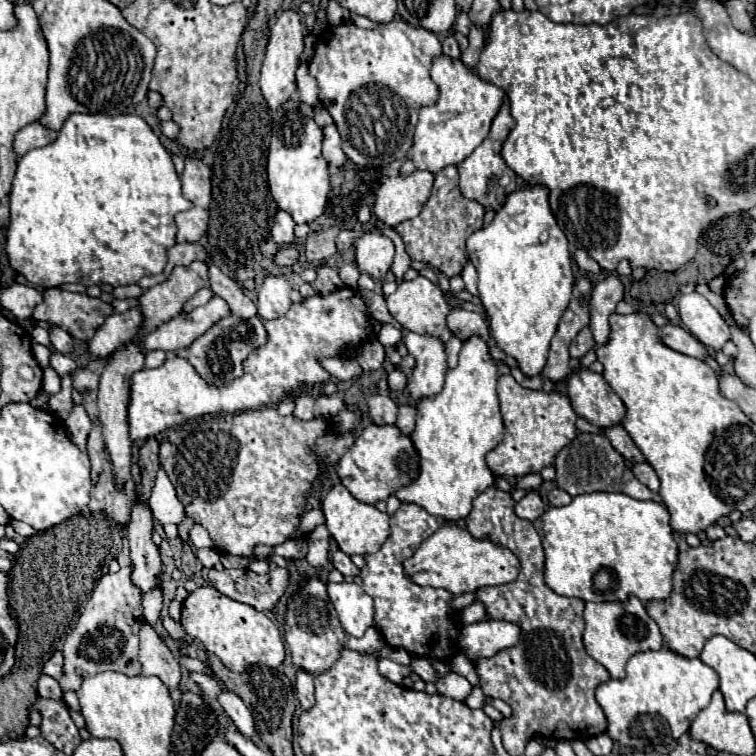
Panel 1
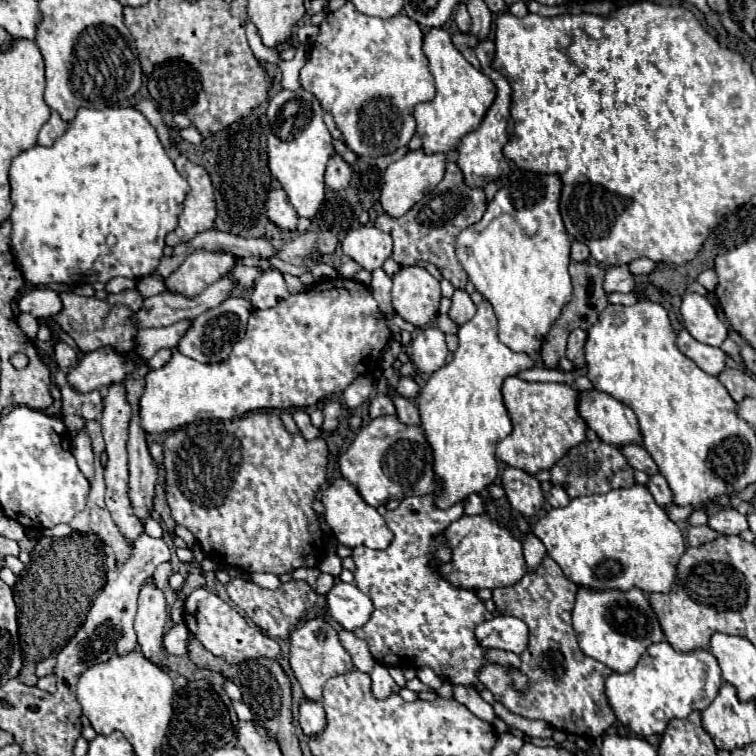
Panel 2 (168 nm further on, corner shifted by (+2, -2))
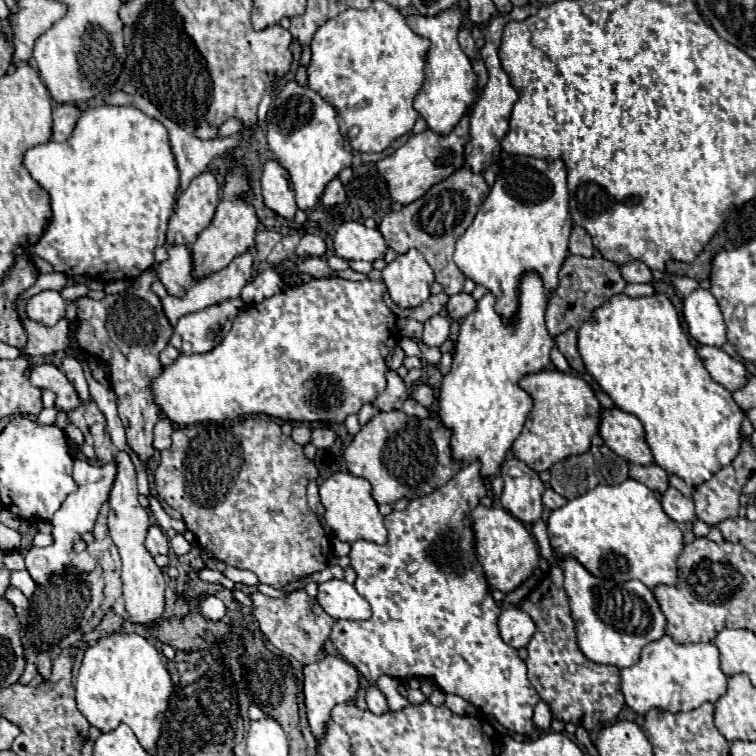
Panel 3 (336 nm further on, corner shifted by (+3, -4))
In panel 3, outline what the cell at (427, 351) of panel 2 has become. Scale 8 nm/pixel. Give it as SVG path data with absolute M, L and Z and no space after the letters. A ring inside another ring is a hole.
M434 315L424 323L424 345L426 347L440 347L450 335L450 321L442 315Z

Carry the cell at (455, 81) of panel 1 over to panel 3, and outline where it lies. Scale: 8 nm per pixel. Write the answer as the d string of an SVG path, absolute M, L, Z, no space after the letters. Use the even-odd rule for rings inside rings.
M446 9L434 17L408 17L408 25L416 35L428 39L430 51L426 59L426 81L422 91L414 99L414 109L424 117L428 123L428 129L436 131L436 135L448 135L456 123L464 117L464 111L470 111L470 107L478 99L478 77L470 65L470 59L464 55L464 51L458 45L458 29L462 23L462 13L458 9Z

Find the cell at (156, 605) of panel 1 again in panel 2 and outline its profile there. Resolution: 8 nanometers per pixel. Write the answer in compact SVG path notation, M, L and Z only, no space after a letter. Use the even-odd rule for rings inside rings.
M161 563L161 565L155 569L153 577L155 577L157 585L161 585L161 589L167 585L167 579L169 579L171 573L173 573L173 571L171 571L171 563Z

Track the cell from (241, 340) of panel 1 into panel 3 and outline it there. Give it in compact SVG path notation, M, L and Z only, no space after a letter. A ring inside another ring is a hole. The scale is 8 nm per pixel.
M236 297L192 315L184 315L174 327L170 345L186 355L212 351L212 347L220 345L224 335L228 335L228 331L232 329L232 319L236 319L236 315L244 311L244 307L244 301Z

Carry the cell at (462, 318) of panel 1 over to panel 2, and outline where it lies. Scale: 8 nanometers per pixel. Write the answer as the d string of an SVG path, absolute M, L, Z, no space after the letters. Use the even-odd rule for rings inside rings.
M455 291L451 297L451 309L449 309L449 317L457 323L463 325L465 321L469 321L469 317L473 317L477 311L477 307L473 305L471 297L467 291Z

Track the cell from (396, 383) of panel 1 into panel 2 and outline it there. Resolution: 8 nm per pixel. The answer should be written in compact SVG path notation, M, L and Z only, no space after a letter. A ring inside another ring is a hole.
M401 377L399 385L397 385L397 391L399 391L399 395L403 395L407 399L413 399L413 397L419 395L419 385L415 383L413 377Z

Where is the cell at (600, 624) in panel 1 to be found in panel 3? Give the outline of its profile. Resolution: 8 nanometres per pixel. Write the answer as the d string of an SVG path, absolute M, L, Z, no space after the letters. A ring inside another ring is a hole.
M574 559L560 561L558 565L564 569L564 589L570 597L578 649L590 661L614 665L618 669L632 667L638 661L642 647L666 633L666 619L652 591L642 581L632 579L616 583L612 579L598 579Z

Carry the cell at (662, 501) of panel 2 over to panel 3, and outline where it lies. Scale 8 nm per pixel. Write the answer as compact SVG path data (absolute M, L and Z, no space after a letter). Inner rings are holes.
M670 485L664 493L662 493L660 503L662 503L664 513L666 513L670 519L678 521L678 523L684 523L684 521L694 521L694 519L696 519L692 499L684 497L684 495L682 495L678 489L674 489L672 485Z

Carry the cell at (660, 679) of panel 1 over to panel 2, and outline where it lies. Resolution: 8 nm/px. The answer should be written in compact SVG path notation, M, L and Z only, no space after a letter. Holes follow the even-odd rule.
M667 641L649 645L639 663L629 673L613 673L607 683L607 699L617 719L635 735L661 735L671 719L683 719L695 709L705 709L721 689L721 669L713 653L697 649L691 653L675 651Z

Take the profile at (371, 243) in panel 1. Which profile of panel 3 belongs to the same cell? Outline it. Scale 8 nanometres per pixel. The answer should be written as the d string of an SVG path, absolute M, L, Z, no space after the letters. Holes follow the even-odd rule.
M350 221L350 223L342 223L338 227L338 231L334 235L334 249L336 249L336 255L342 259L362 259L362 261L374 263L376 259L384 259L388 245L378 229L368 229L358 221Z

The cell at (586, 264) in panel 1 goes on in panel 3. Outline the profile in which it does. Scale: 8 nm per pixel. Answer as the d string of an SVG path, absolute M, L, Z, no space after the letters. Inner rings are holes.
M580 227L572 229L572 235L570 235L570 253L572 255L582 255L582 257L592 257L592 253L594 253L590 235L584 229L580 229Z

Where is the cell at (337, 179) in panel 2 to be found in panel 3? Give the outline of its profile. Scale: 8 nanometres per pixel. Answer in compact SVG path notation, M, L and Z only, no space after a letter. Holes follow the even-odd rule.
M332 179L326 189L324 189L324 195L322 195L322 205L324 207L332 207L336 203L342 203L346 199L346 191L344 191L344 185L340 183L340 179Z

